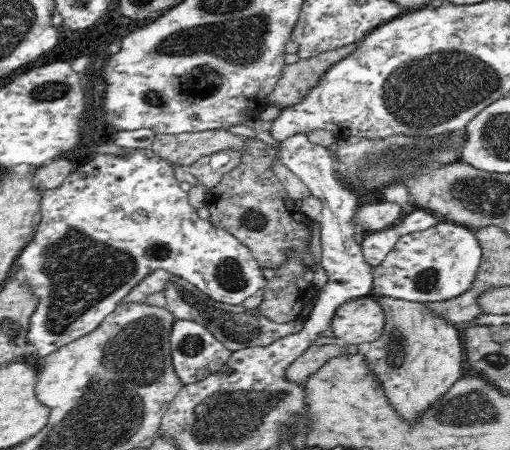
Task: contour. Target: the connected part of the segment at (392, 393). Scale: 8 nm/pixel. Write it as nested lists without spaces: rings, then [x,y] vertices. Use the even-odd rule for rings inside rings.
[[[374,296],[385,313],[385,327],[380,338],[365,347],[364,358],[370,371],[382,383],[388,401],[398,413],[413,423],[428,406],[440,398],[463,374],[462,336],[460,326],[448,323],[440,314],[426,307],[426,303],[406,301],[394,297]]]

